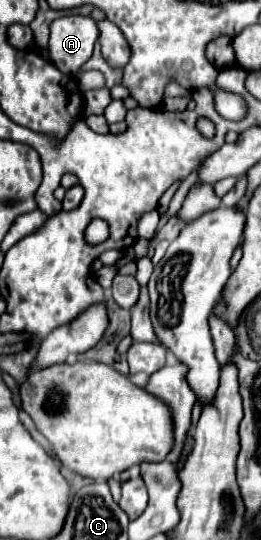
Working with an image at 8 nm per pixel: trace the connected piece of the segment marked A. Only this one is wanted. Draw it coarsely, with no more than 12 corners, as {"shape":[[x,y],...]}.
{"shape":[[90,16],[50,24],[50,60],[74,76],[92,56],[98,24]]}

